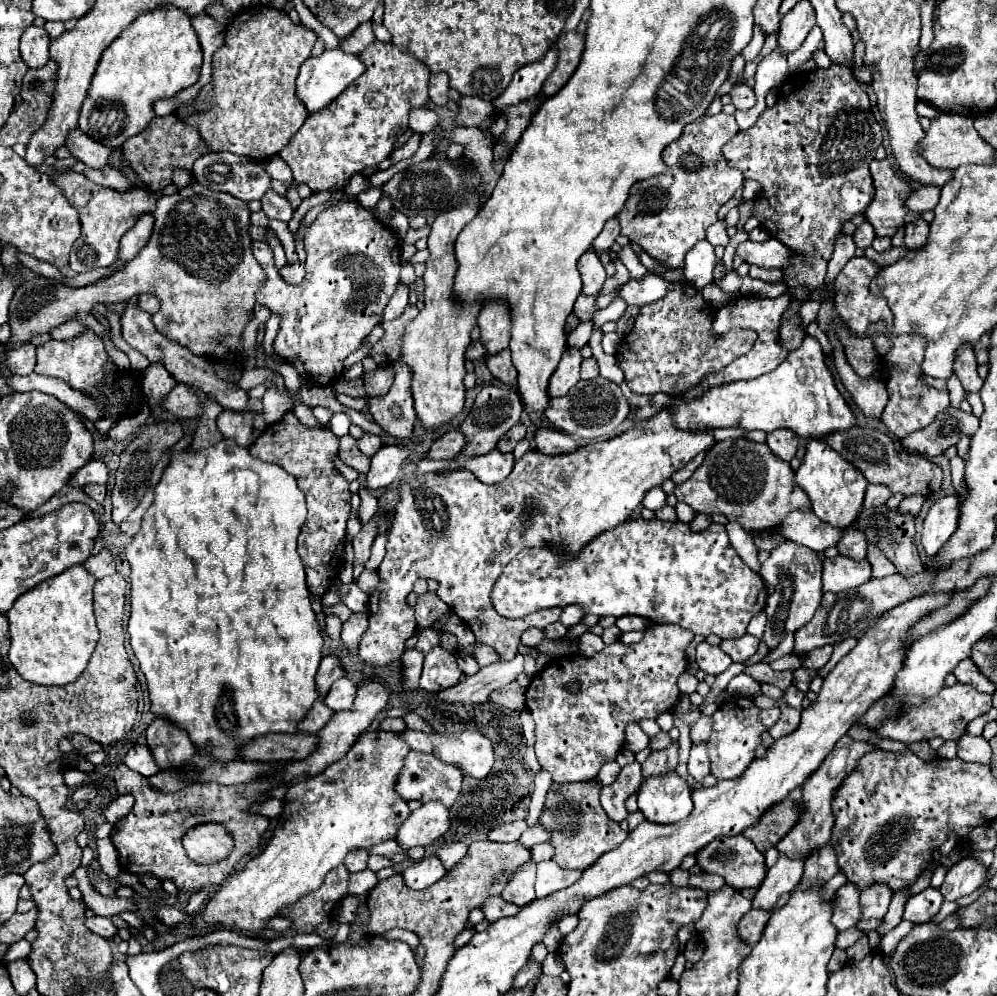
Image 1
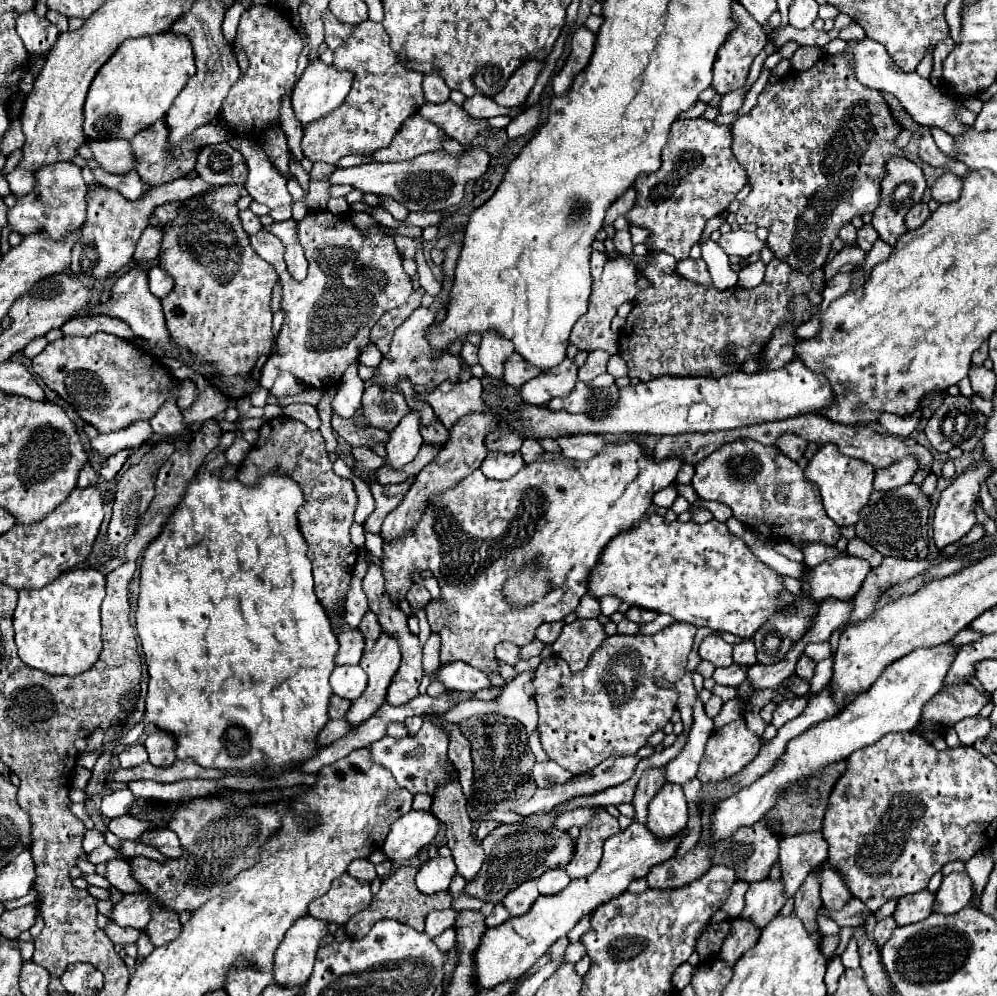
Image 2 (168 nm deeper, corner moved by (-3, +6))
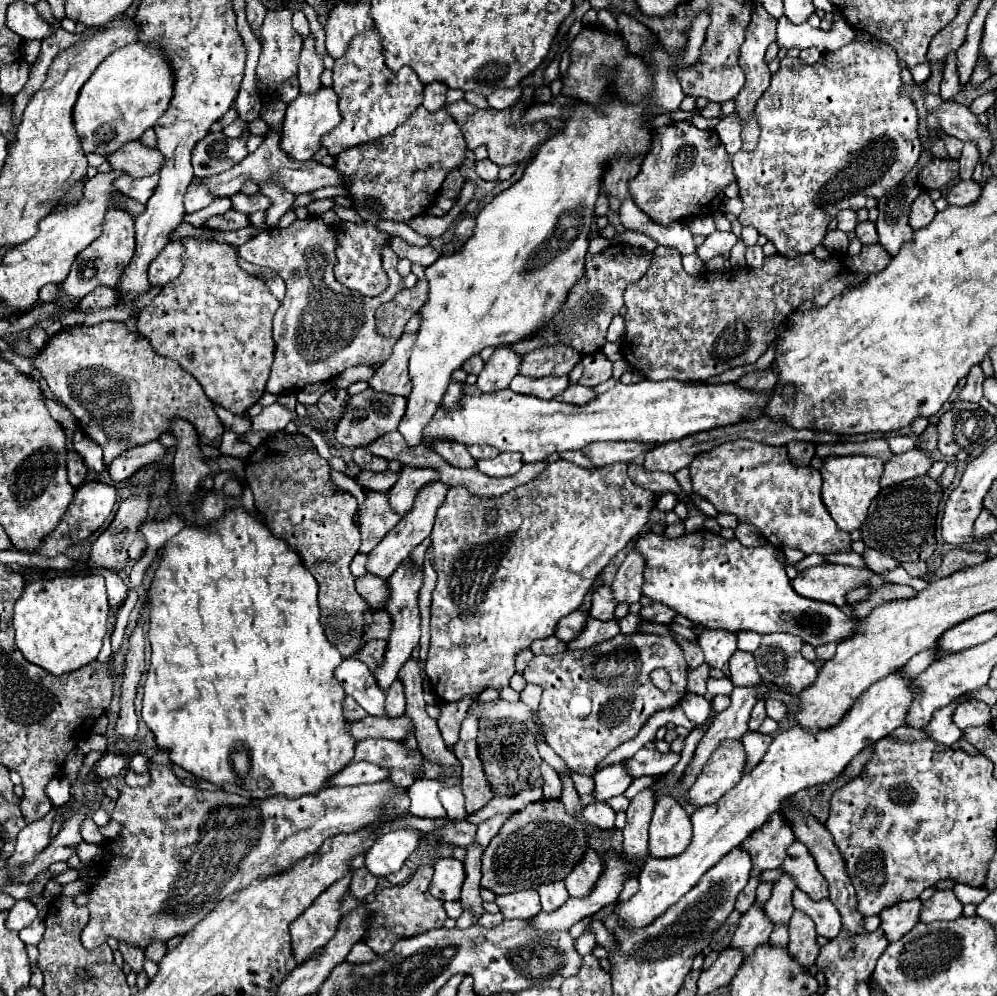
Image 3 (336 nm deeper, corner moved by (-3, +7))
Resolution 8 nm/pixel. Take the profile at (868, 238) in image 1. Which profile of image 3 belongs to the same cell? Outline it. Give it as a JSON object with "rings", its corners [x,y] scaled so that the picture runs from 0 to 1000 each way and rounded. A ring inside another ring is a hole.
{"rings":[[[864,223],[858,229],[858,237],[864,241],[864,245],[878,245],[880,243],[880,229],[876,223]]]}

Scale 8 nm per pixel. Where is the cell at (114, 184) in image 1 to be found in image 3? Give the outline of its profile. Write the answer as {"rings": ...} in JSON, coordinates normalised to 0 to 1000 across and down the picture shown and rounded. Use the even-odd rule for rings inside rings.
{"rings":[[[159,175],[145,177],[145,179],[133,179],[133,181],[131,181],[131,177],[121,177],[113,185],[125,197],[129,197],[129,199],[145,205],[151,199],[151,195],[155,193],[157,183],[159,183]]]}

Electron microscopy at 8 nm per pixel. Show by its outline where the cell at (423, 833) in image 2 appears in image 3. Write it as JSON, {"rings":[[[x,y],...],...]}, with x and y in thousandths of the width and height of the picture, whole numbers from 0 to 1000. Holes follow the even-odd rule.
{"rings":[[[414,831],[388,835],[366,855],[366,871],[378,882],[386,882],[398,876],[418,849],[420,835]]]}

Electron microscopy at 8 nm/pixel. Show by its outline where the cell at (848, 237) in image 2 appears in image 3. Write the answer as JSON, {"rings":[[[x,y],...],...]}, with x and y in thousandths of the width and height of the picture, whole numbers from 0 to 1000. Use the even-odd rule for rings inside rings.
{"rings":[[[844,211],[844,213],[840,215],[840,223],[842,223],[840,229],[846,231],[846,233],[856,233],[858,227],[862,225],[858,211]]]}

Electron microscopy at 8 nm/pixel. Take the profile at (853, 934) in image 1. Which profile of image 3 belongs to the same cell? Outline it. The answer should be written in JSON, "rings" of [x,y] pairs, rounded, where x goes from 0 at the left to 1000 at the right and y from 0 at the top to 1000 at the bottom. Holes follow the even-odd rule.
{"rings":[[[797,914],[795,922],[791,926],[793,950],[789,954],[805,972],[813,972],[819,964],[821,950],[819,950],[817,942],[819,942],[819,936],[817,936],[817,928],[813,926],[813,922],[809,922],[805,916]]]}

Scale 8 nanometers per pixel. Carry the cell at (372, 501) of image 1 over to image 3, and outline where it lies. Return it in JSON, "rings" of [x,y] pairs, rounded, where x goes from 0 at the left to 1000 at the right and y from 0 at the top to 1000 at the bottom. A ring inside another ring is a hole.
{"rings":[[[231,432],[225,433],[220,451],[222,457],[229,457],[242,461],[249,461],[256,452],[249,445],[245,446],[242,444],[238,436]]]}

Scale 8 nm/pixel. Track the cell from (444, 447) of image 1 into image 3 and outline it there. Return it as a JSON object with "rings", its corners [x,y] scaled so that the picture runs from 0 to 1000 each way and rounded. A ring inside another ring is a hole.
{"rings":[[[362,472],[360,478],[356,478],[356,484],[368,492],[374,492],[374,494],[390,494],[392,488],[398,484],[400,476],[398,474],[366,474]]]}

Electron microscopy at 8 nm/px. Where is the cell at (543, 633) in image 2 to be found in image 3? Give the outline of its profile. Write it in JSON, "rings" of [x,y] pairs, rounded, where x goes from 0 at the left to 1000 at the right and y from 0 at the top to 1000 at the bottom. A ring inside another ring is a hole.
{"rings":[[[579,612],[579,614],[573,614],[573,616],[567,618],[565,622],[561,622],[557,639],[559,639],[561,643],[565,643],[565,645],[573,645],[573,643],[577,643],[577,641],[581,639],[581,635],[585,635],[589,622],[591,622],[589,616],[581,614],[581,612]]]}

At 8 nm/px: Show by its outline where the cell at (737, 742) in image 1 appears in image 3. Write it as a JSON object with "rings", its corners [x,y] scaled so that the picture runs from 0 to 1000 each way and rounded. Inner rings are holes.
{"rings":[[[727,743],[711,761],[709,771],[701,777],[691,793],[691,805],[697,811],[717,807],[745,779],[747,753],[741,743]]]}

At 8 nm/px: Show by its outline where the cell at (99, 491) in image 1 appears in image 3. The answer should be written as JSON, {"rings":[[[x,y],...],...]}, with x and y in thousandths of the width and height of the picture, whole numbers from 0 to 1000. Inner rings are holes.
{"rings":[[[77,454],[67,456],[67,476],[69,476],[69,486],[75,490],[83,484],[83,480],[87,476],[87,470],[85,470],[85,466]]]}

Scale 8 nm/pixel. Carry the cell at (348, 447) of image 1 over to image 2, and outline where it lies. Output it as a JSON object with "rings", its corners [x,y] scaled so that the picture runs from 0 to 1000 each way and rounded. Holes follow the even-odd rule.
{"rings":[[[354,449],[354,459],[356,459],[356,463],[362,467],[362,469],[366,469],[366,471],[370,471],[372,475],[374,473],[378,473],[382,467],[384,467],[384,461],[380,459],[380,457],[376,457],[370,449]]]}

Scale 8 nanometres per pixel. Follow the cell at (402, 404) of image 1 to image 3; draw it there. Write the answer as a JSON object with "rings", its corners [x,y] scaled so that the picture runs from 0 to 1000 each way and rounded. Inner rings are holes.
{"rings":[[[368,390],[366,394],[350,400],[350,404],[344,412],[344,418],[340,420],[340,424],[336,428],[336,442],[348,450],[368,448],[374,442],[378,442],[380,438],[398,432],[400,422],[404,420],[404,414],[406,414],[406,400],[404,398],[384,396],[384,394],[376,394],[376,392]]]}

